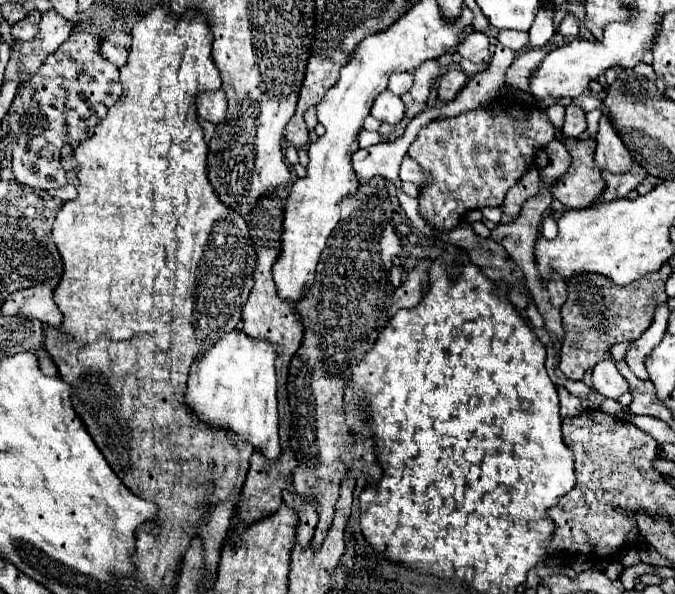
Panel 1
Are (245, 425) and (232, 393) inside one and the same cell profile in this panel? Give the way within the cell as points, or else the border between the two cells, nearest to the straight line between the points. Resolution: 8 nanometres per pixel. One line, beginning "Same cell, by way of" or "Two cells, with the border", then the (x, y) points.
Same cell, by way of (238, 409)

